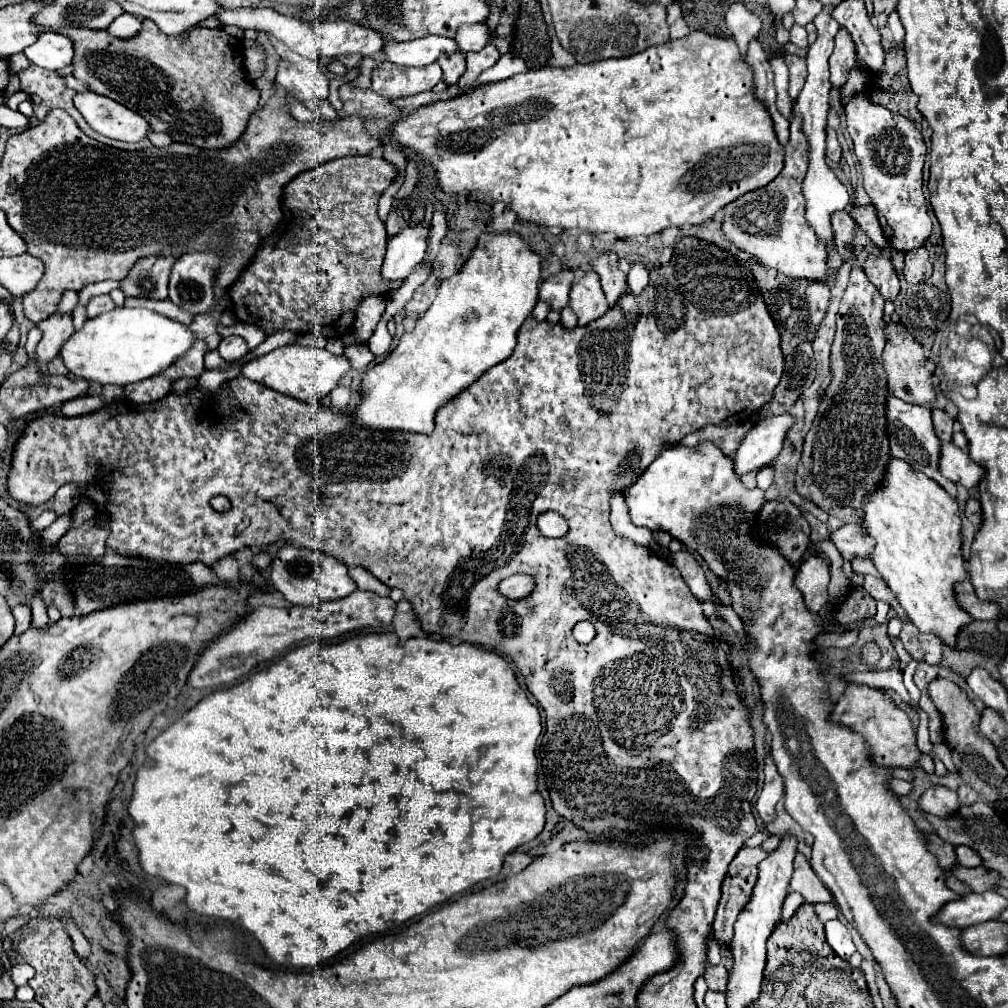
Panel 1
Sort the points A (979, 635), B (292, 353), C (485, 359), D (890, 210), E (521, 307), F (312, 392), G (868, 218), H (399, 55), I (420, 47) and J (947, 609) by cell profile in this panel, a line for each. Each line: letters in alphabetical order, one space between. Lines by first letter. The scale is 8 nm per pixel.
A
B F
C E
D
G
H I
J

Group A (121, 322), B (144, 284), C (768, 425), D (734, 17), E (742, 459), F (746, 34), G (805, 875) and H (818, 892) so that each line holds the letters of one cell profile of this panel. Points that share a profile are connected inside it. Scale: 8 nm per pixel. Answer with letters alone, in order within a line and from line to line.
A
B
C E
D F
G H

